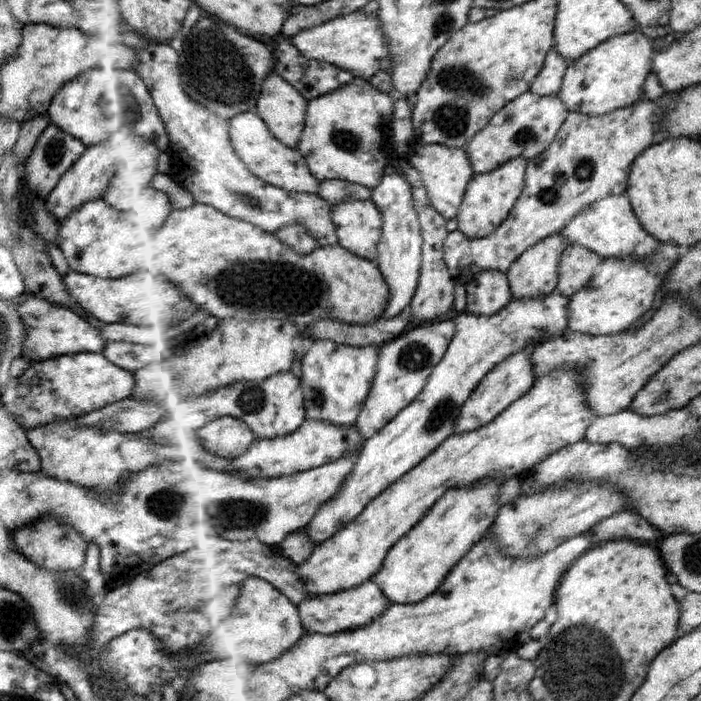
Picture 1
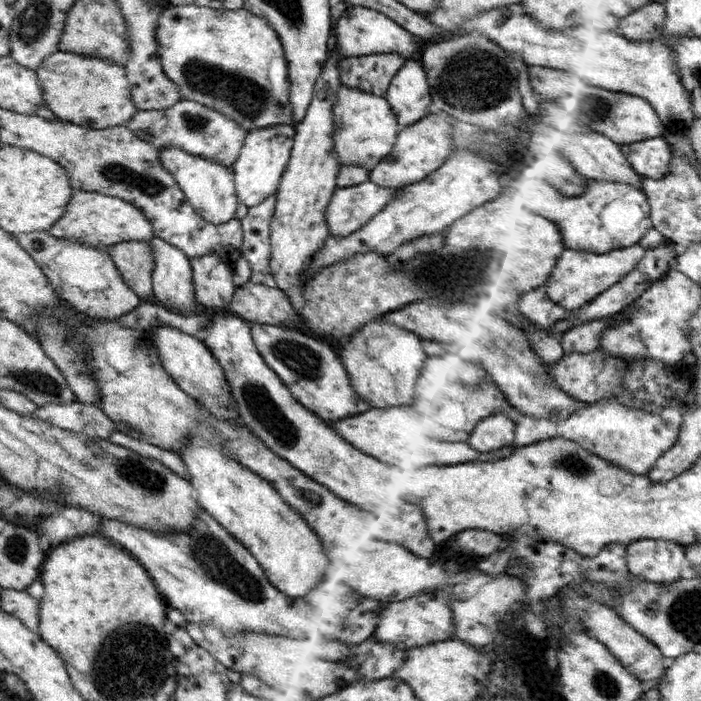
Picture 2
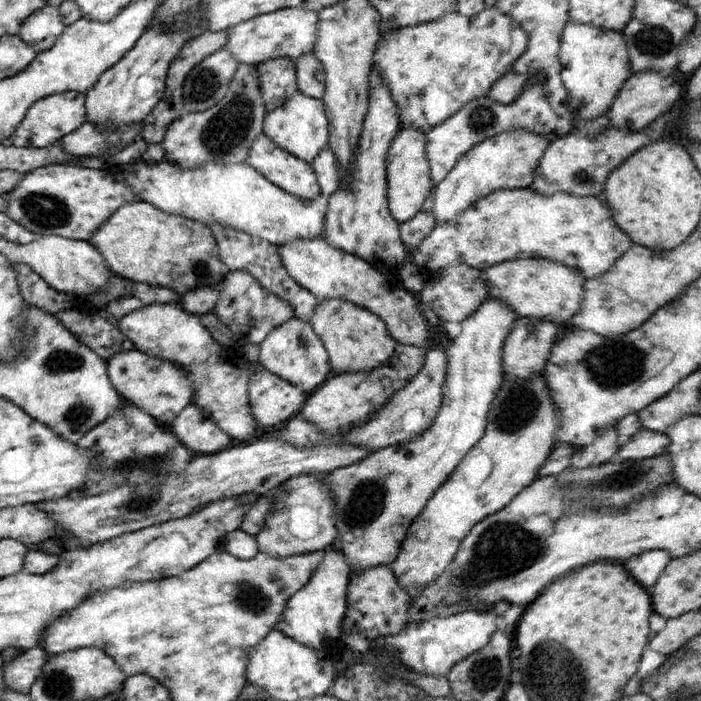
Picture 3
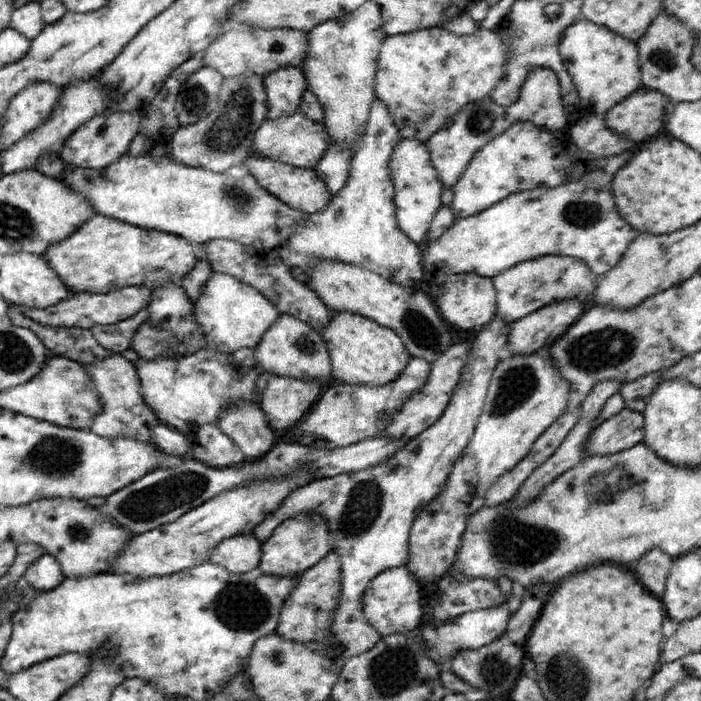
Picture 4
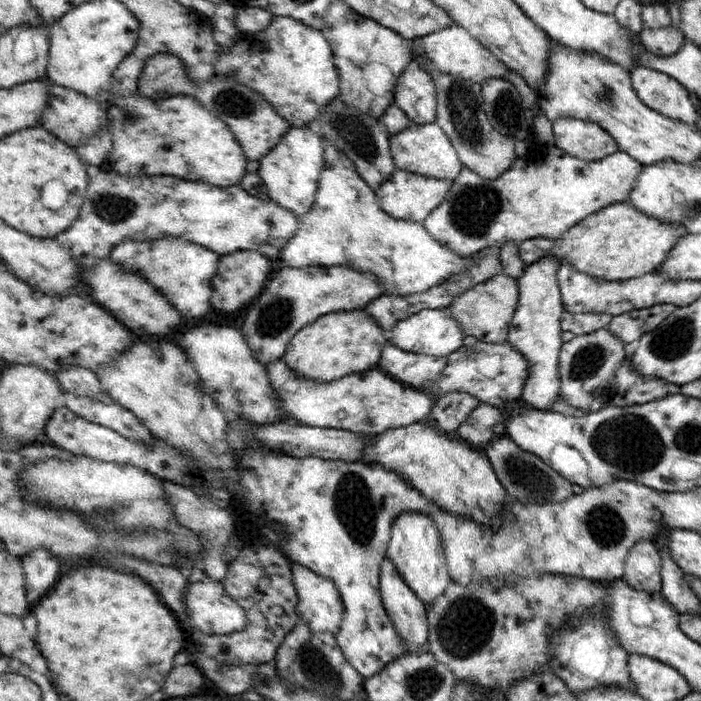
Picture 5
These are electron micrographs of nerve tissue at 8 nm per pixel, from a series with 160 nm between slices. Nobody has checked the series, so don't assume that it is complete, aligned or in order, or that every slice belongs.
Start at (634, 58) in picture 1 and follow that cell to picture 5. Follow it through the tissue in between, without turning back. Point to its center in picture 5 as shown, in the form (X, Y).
(83, 46)

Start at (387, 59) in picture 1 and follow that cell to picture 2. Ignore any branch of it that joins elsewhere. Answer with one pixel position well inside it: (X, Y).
(360, 31)

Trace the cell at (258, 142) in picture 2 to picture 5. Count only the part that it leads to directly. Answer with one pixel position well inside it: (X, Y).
(290, 172)

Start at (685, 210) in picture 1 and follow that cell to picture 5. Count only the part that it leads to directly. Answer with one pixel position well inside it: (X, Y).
(31, 181)

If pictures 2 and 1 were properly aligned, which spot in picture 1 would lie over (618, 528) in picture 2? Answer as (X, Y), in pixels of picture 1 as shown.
(83, 525)

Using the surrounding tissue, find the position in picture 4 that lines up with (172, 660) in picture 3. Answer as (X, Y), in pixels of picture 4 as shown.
(159, 667)

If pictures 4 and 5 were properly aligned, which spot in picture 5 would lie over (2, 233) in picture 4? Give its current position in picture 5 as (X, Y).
(688, 219)

